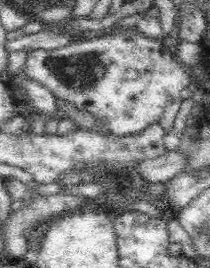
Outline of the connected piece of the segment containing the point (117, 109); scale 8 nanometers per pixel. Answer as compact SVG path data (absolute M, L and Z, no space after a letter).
M115 28L93 39L79 40L61 46L57 50L33 49L23 64L28 76L48 88L56 98L72 108L87 110L114 136L135 134L155 122L159 122L165 108L173 101L180 101L183 88L192 87L192 71L183 66L176 54L160 39L152 39L139 33L135 28Z

